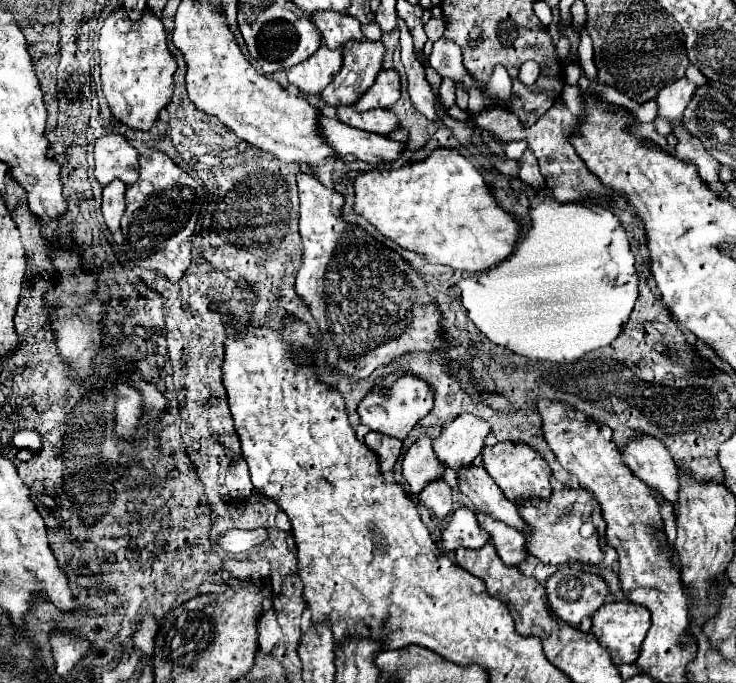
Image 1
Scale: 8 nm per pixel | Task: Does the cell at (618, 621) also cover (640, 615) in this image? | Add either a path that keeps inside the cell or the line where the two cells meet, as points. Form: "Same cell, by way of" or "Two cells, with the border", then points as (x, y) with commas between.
Same cell, by way of (629, 619)

